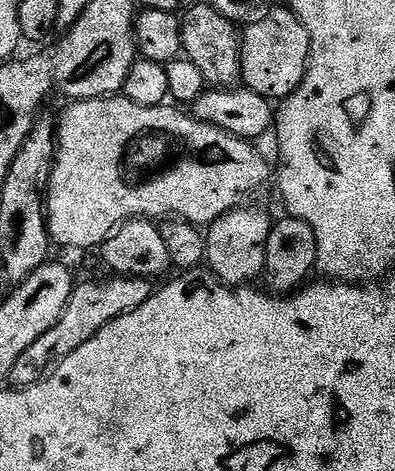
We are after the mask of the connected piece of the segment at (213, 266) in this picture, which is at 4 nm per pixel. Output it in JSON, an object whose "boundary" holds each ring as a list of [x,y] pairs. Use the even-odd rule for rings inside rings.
{"boundary":[[[251,207],[248,211],[236,209],[223,215],[206,228],[206,266],[226,287],[246,287],[254,284],[266,269],[266,242],[269,241],[273,219],[263,211]]]}

